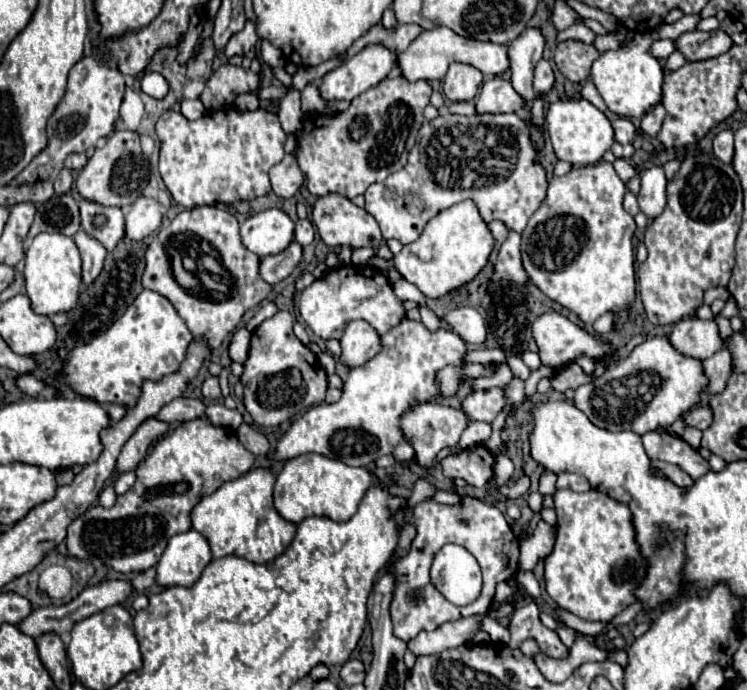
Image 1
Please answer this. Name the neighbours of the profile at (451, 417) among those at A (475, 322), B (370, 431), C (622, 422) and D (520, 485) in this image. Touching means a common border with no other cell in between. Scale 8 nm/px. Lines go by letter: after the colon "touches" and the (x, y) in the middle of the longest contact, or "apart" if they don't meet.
A: apart
B: touches (406, 410)
C: apart
D: apart

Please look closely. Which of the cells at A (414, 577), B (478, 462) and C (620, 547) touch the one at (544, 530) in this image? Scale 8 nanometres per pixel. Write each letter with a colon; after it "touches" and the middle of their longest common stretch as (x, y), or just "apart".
A: touches (519, 555)
B: apart
C: touches (554, 544)

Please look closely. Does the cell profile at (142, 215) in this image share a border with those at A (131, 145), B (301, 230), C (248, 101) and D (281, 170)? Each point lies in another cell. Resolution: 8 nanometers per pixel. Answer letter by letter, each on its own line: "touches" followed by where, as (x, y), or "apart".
A: touches (134, 201)
B: apart
C: apart
D: apart

